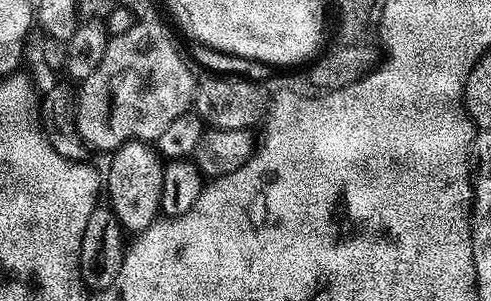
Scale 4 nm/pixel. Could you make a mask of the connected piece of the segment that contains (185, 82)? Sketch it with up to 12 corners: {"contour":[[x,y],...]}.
{"contour":[[159,21],[111,37],[75,106],[88,150],[154,142],[197,77]]}

